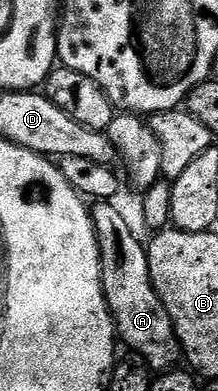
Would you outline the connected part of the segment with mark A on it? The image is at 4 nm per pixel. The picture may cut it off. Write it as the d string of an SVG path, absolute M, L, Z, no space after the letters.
M98 201L90 212L100 249L102 288L110 316L114 318L114 330L117 338L121 342L123 339L130 346L129 350L146 362L151 372L173 371L183 362L184 356L172 317L168 317L168 309L164 309L164 301L160 301L152 285L144 243L134 236L129 221L114 206L110 201Z

